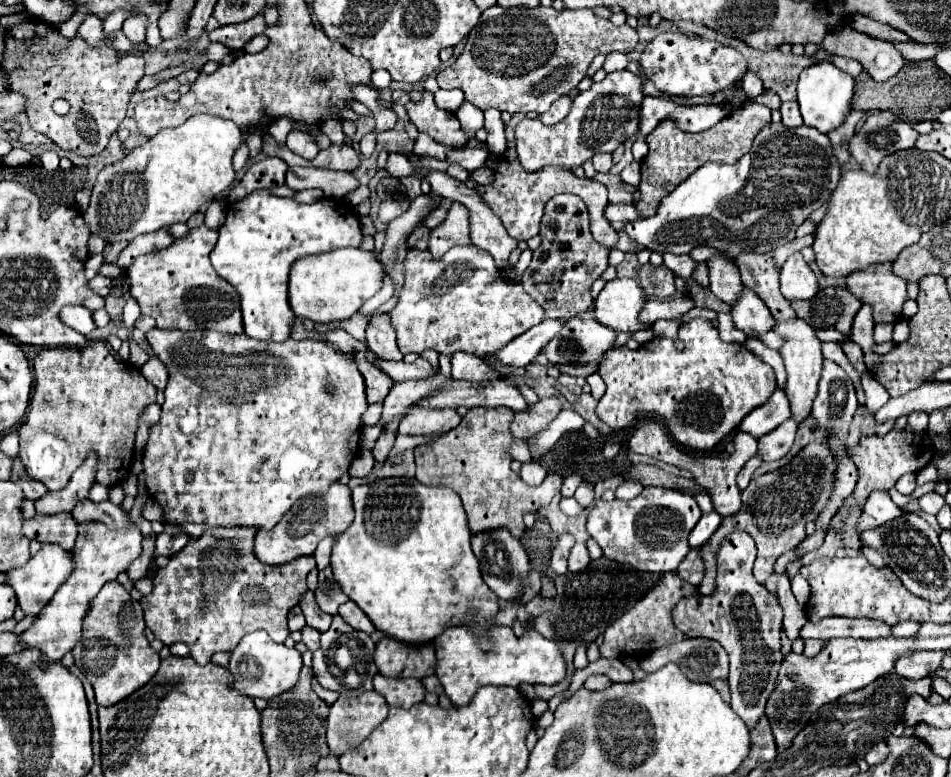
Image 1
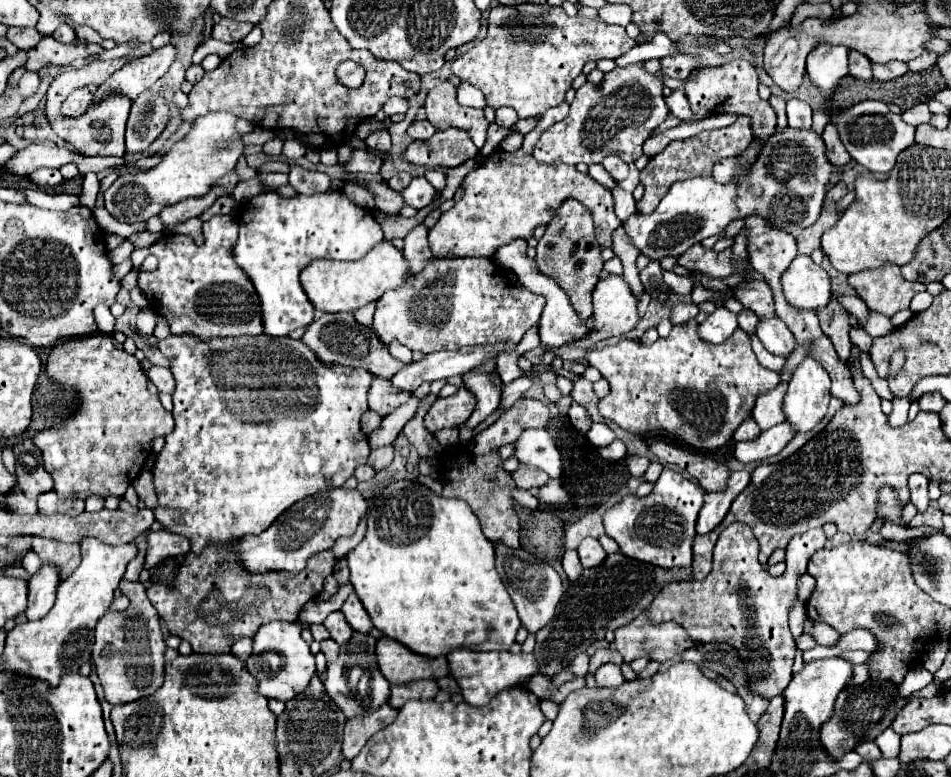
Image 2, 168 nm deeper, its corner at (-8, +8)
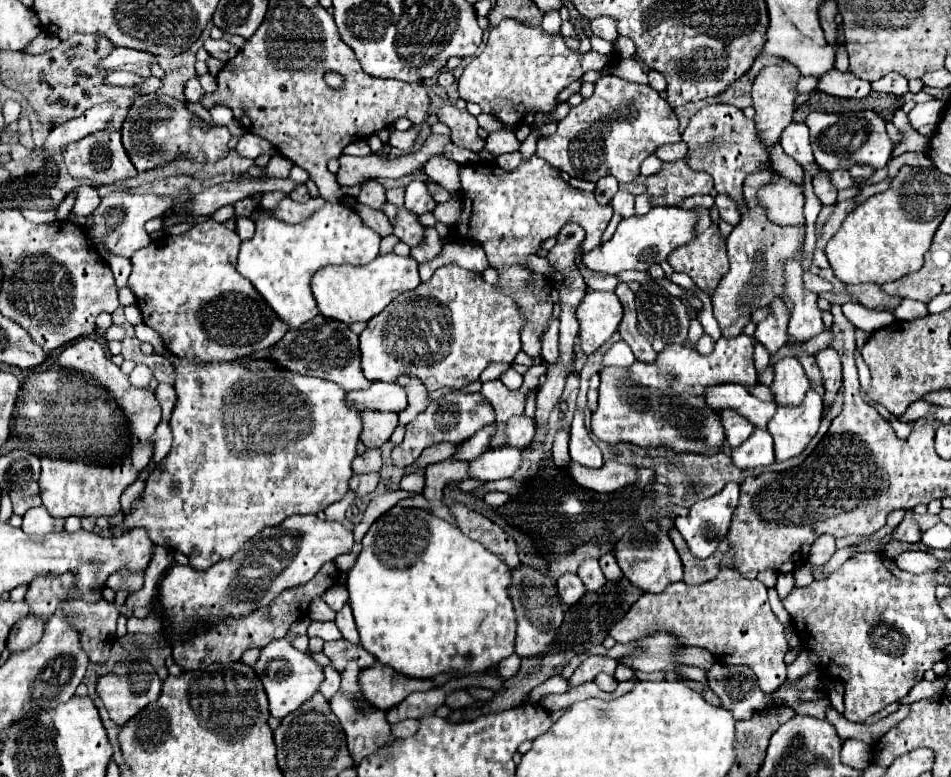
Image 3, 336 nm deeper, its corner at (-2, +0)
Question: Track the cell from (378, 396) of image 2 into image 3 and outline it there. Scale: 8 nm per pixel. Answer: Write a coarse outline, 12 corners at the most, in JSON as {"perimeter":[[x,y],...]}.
{"perimeter":[[363,412],[361,440],[367,448],[387,442],[397,428],[397,412]]}

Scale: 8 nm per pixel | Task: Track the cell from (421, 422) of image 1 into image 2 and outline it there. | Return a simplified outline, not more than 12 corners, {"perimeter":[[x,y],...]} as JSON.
{"perimeter":[[467,388],[437,398],[425,416],[425,428],[461,426],[475,410]]}

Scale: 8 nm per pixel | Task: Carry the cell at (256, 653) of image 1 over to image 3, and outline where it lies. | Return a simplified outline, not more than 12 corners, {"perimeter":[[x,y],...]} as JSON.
{"perimeter":[[311,618],[261,648],[253,666],[285,718],[319,690],[323,668],[291,644]]}

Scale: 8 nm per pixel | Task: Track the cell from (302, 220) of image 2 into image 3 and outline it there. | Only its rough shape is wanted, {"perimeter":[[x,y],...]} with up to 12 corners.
{"perimeter":[[353,208],[299,224],[261,212],[237,272],[289,330],[319,314],[329,264],[363,266],[381,236]]}

